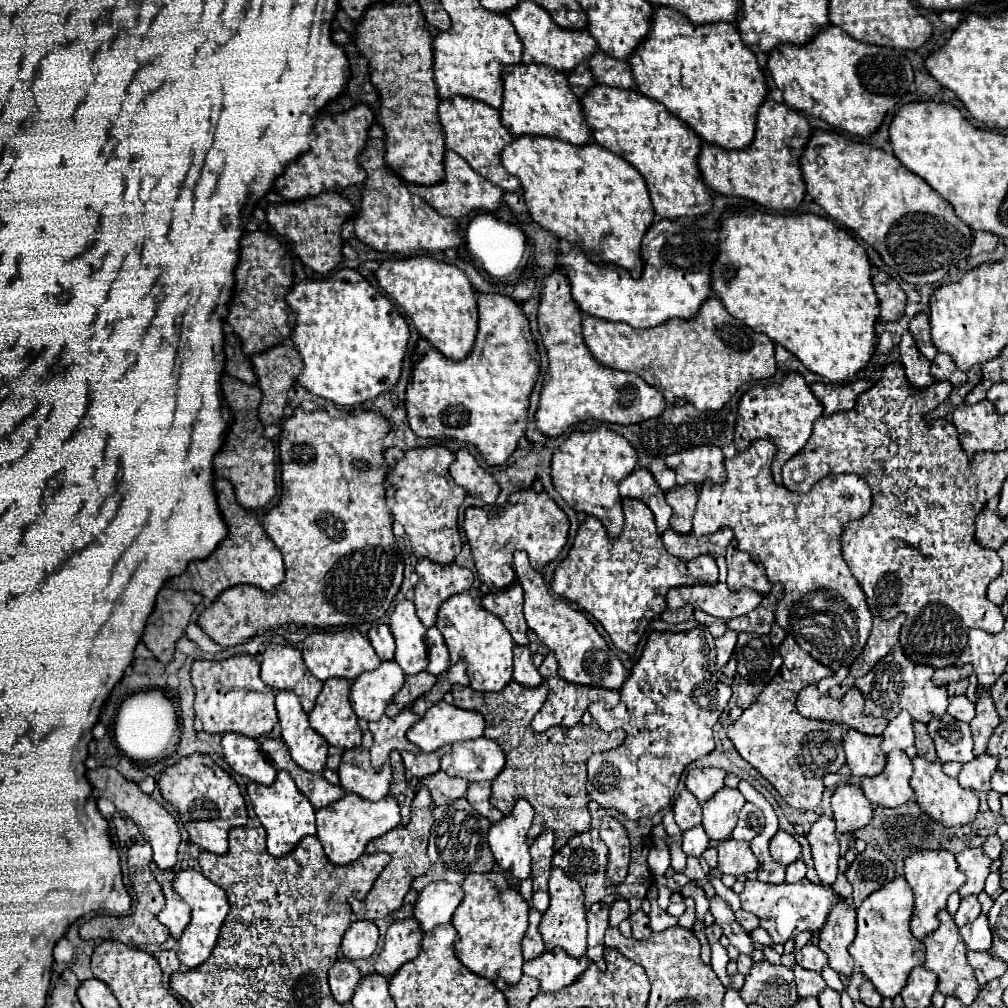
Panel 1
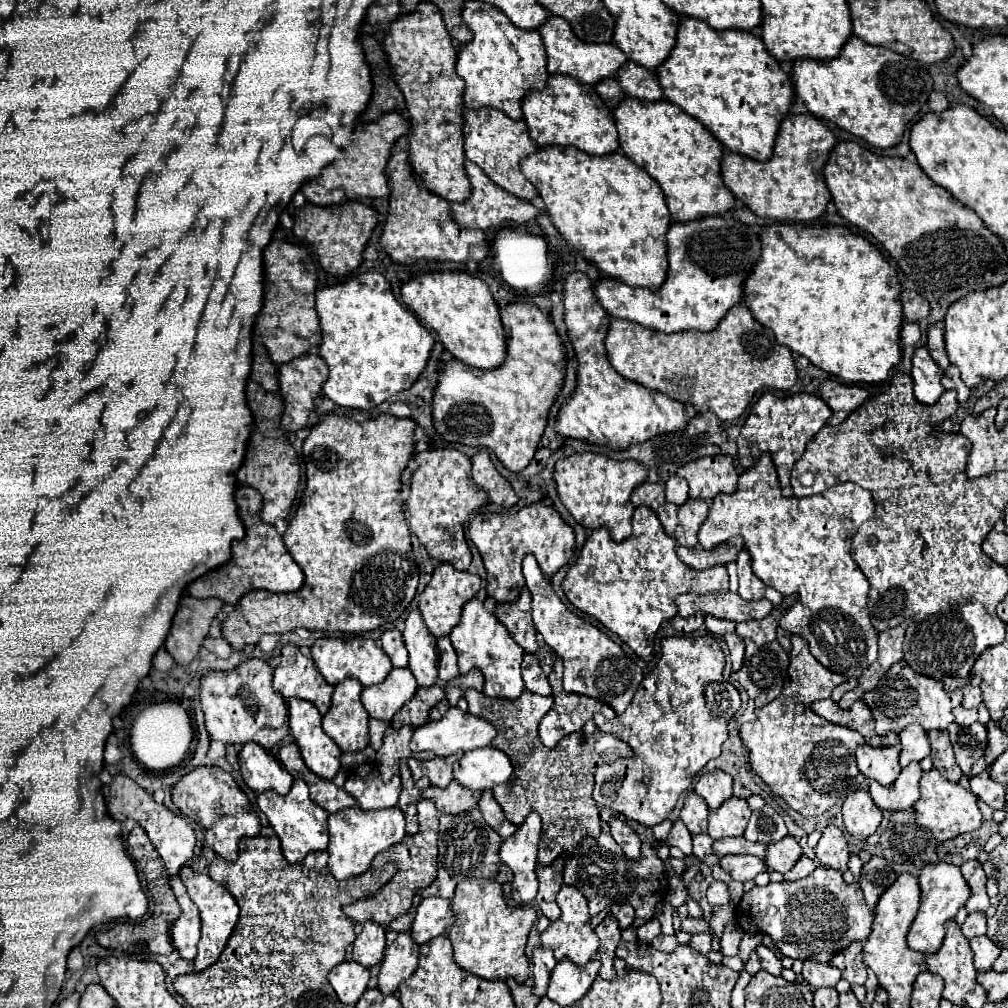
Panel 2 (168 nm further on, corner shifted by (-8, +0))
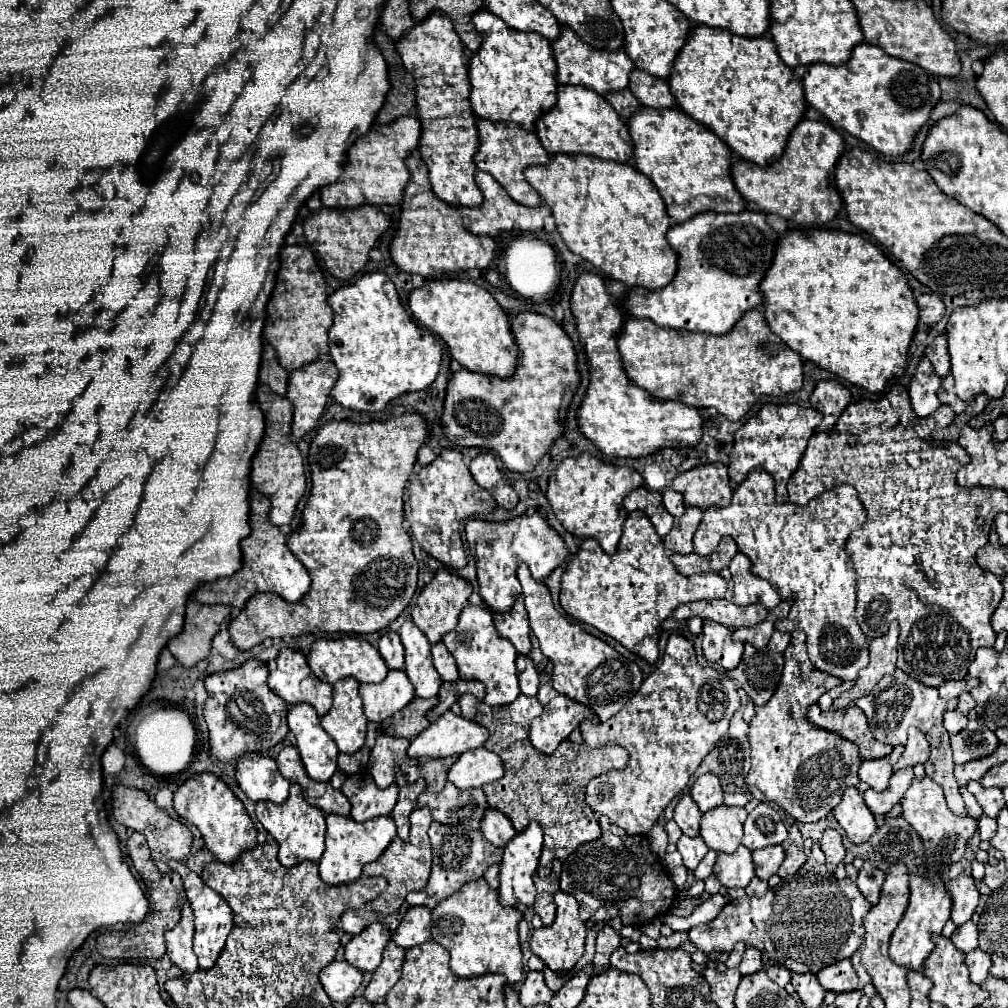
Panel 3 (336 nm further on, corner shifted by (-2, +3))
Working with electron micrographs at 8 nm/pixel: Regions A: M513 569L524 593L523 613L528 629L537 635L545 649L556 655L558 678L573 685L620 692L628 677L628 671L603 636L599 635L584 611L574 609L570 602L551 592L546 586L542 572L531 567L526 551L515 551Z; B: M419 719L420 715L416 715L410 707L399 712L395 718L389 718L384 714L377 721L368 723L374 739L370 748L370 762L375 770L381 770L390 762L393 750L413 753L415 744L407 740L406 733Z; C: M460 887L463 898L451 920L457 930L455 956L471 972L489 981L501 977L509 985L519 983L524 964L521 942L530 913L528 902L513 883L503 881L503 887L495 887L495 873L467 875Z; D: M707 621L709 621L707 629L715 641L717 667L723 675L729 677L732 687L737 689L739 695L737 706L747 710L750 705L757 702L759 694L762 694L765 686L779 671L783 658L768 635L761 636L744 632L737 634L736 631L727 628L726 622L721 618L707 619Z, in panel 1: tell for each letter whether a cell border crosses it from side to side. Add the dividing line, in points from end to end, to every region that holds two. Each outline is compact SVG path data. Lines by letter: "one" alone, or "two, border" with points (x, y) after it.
A: one
B: one
C: one
D: two, border (738, 634), (728, 661), (719, 668)

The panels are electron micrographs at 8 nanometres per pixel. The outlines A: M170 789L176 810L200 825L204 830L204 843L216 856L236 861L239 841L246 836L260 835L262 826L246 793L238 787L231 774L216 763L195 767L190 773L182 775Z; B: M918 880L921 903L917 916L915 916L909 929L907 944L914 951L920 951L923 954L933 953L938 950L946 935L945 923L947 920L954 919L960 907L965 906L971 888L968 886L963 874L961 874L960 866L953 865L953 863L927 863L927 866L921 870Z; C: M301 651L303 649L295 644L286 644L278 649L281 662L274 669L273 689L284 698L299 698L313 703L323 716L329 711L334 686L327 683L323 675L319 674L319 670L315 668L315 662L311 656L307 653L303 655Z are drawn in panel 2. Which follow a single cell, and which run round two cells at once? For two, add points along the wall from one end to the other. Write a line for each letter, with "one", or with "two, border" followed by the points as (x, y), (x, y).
A: one
B: one
C: one

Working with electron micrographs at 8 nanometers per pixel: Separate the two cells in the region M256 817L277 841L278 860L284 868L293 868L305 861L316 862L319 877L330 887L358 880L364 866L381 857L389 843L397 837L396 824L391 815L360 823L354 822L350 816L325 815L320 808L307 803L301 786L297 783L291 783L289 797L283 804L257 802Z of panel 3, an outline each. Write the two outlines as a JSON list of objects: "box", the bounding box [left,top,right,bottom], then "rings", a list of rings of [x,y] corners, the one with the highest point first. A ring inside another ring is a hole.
[{"box":[256,783,326,868],"rings":[[[291,783],[289,797],[283,804],[257,802],[256,817],[263,828],[277,841],[278,860],[284,868],[293,868],[305,861],[319,863],[325,849],[326,815],[320,808],[307,803],[299,784]]]},{"box":[318,815,397,887],"rings":[[[326,815],[325,849],[318,863],[319,877],[330,887],[353,883],[361,877],[364,866],[381,857],[396,837],[397,828],[391,815],[360,823],[354,822],[350,816]]]}]

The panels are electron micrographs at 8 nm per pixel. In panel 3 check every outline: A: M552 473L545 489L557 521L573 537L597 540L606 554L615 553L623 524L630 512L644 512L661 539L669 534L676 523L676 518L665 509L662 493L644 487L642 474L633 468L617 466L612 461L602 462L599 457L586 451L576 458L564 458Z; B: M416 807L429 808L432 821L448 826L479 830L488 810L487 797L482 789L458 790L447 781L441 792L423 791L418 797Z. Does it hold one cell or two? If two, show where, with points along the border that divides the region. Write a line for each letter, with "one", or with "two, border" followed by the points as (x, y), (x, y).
A: two, border (642, 485), (633, 489), (623, 499), (622, 505), (628, 512)
B: one

